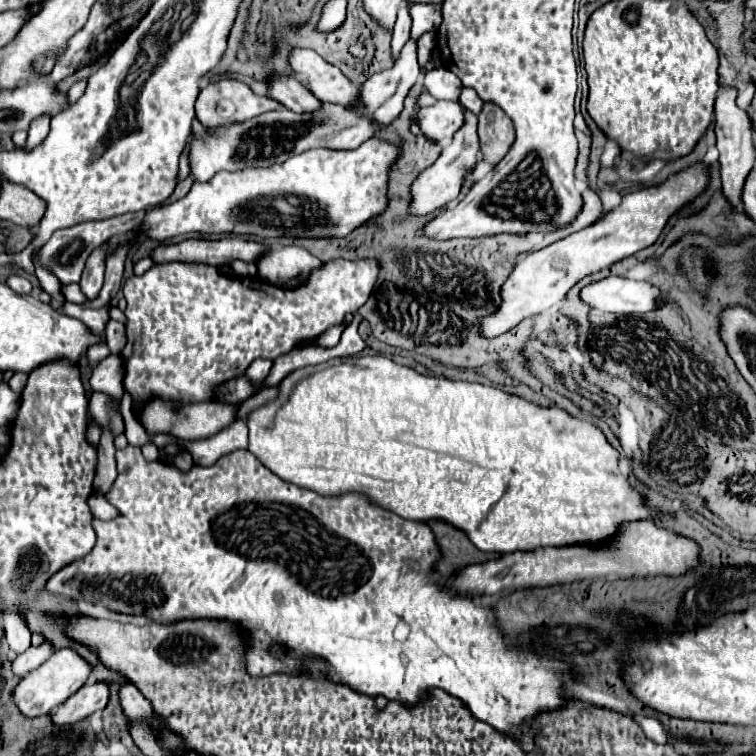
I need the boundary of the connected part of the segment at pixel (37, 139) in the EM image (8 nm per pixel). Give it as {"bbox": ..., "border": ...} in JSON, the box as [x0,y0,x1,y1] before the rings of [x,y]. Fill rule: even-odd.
{"bbox":[25,117,49,149],"border":[[[39,117],[37,121],[33,121],[25,149],[35,149],[37,145],[41,145],[41,141],[45,141],[47,133],[49,133],[49,117]]]}

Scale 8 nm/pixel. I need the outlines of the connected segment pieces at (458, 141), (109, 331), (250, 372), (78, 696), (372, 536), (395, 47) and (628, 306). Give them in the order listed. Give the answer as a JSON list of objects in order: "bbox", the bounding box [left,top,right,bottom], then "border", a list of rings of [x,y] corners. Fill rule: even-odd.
[{"bbox":[411,113,479,215],"border":[[[465,113],[465,125],[453,135],[453,141],[441,151],[439,159],[425,169],[411,187],[411,213],[413,215],[429,215],[435,209],[447,205],[449,201],[457,199],[463,181],[469,173],[473,173],[479,161],[479,137],[477,137],[477,117],[473,113]]]},{"bbox":[105,321,125,355],"border":[[[109,321],[107,329],[105,329],[105,339],[107,339],[111,353],[119,355],[123,345],[125,345],[125,325],[121,325],[117,321]]]},{"bbox":[245,359,273,383],"border":[[[257,359],[257,361],[253,361],[253,365],[249,365],[249,369],[247,369],[245,375],[247,375],[253,383],[261,383],[261,381],[267,377],[271,365],[273,365],[271,359]]]},{"bbox":[51,683,109,727],"border":[[[87,683],[51,713],[51,721],[61,727],[75,725],[85,717],[89,717],[91,713],[105,709],[107,699],[109,699],[109,687],[105,683]]]},{"bbox":[45,445,583,753],"border":[[[127,445],[125,449],[117,453],[117,471],[119,475],[115,483],[111,485],[109,493],[105,495],[105,499],[113,507],[117,507],[119,515],[111,521],[93,519],[93,529],[97,533],[95,547],[85,557],[73,561],[73,565],[65,565],[65,569],[59,569],[59,573],[49,577],[49,585],[45,585],[47,593],[61,595],[73,601],[105,605],[109,611],[115,611],[115,613],[143,615],[155,623],[177,623],[183,619],[215,619],[215,621],[219,619],[219,621],[233,623],[235,627],[241,629],[243,639],[247,643],[245,671],[251,677],[263,677],[269,673],[301,675],[307,669],[307,659],[319,657],[327,663],[325,665],[327,681],[339,683],[339,685],[345,683],[345,687],[373,699],[383,695],[389,701],[399,701],[405,707],[415,707],[419,701],[425,701],[429,697],[431,689],[441,689],[449,693],[451,697],[461,699],[461,703],[471,711],[475,719],[489,723],[499,733],[515,739],[525,749],[525,753],[541,753],[533,741],[535,735],[539,733],[539,725],[535,723],[535,717],[539,713],[563,709],[567,701],[575,699],[567,691],[567,685],[577,683],[583,675],[575,665],[553,661],[551,657],[537,657],[537,653],[529,653],[529,649],[511,647],[501,637],[501,631],[497,629],[497,623],[495,623],[493,609],[489,605],[475,605],[471,595],[449,591],[443,583],[431,581],[433,565],[441,559],[441,547],[437,545],[435,535],[427,523],[407,521],[403,517],[397,517],[397,513],[381,509],[377,503],[371,503],[363,493],[341,493],[337,497],[321,497],[319,493],[313,493],[309,489],[303,489],[279,479],[275,473],[263,467],[249,451],[233,451],[229,455],[223,455],[217,463],[209,467],[193,465],[189,471],[181,471],[175,465],[165,461],[147,461],[139,447]],[[273,645],[283,647],[285,657],[273,655],[271,653]]]},{"bbox":[391,5,411,61],"border":[[[405,5],[405,7],[399,9],[399,17],[397,17],[395,27],[393,27],[393,39],[391,39],[391,57],[393,57],[393,61],[397,61],[403,45],[407,43],[409,29],[411,29],[411,15],[409,15],[409,5]]]},{"bbox":[581,277,663,315],"border":[[[607,277],[587,285],[581,291],[581,299],[597,311],[609,311],[617,315],[649,313],[653,307],[663,303],[661,291],[655,285],[621,277]]]}]

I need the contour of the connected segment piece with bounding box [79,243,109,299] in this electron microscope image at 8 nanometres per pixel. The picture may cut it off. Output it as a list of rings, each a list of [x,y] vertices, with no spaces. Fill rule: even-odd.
[[[103,243],[99,245],[87,259],[87,265],[85,265],[85,271],[83,271],[83,277],[79,281],[79,287],[83,291],[83,295],[87,299],[95,299],[101,291],[101,285],[103,285],[103,273],[105,273],[105,257],[107,257],[107,249],[109,245]]]

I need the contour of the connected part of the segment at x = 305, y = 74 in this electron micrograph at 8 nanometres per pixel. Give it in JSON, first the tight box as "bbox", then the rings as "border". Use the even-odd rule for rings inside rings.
{"bbox":[289,49,357,107],"border":[[[291,49],[289,65],[295,75],[305,79],[305,85],[319,101],[345,103],[349,107],[355,105],[357,89],[337,67],[323,61],[315,51]]]}

